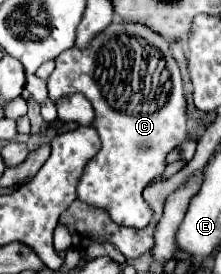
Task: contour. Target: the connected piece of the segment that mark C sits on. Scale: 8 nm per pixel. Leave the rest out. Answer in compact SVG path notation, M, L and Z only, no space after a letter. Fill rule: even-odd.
M112 22L102 34L98 34L90 48L70 48L56 58L56 68L52 72L52 78L48 80L48 92L52 100L82 92L90 100L96 114L92 128L98 132L101 146L98 154L86 164L84 174L78 182L78 200L92 208L106 210L116 224L134 228L144 228L146 224L150 224L154 212L142 198L142 190L148 182L164 174L168 152L188 138L186 96L178 64L170 52L170 44L164 38L152 34L150 28L144 28L140 24ZM142 50L148 50L156 60L136 60L136 54Z

